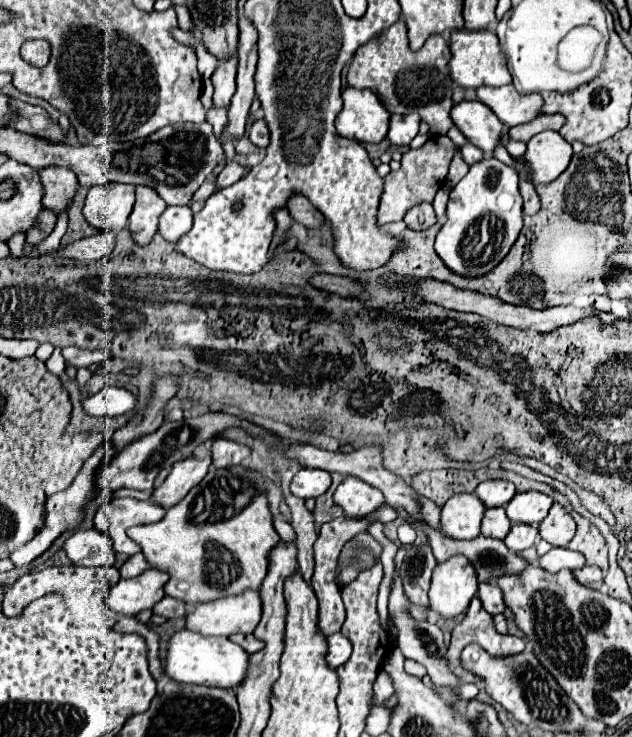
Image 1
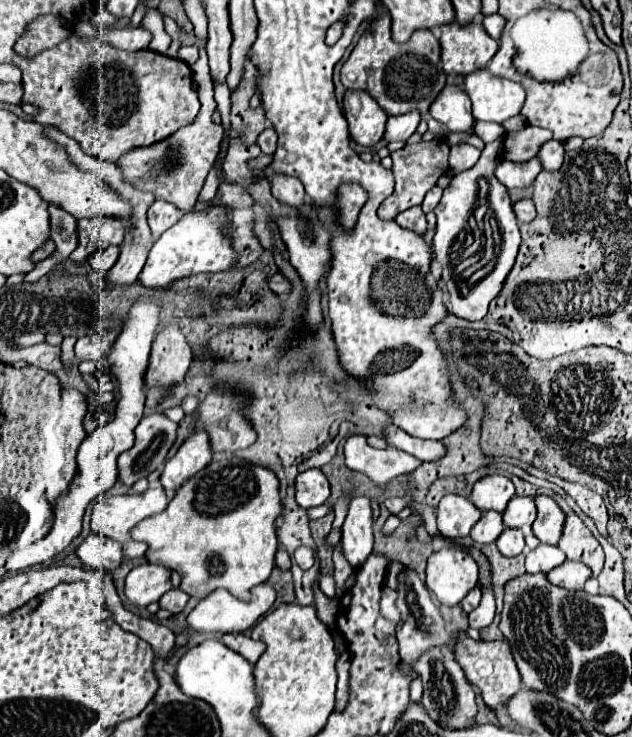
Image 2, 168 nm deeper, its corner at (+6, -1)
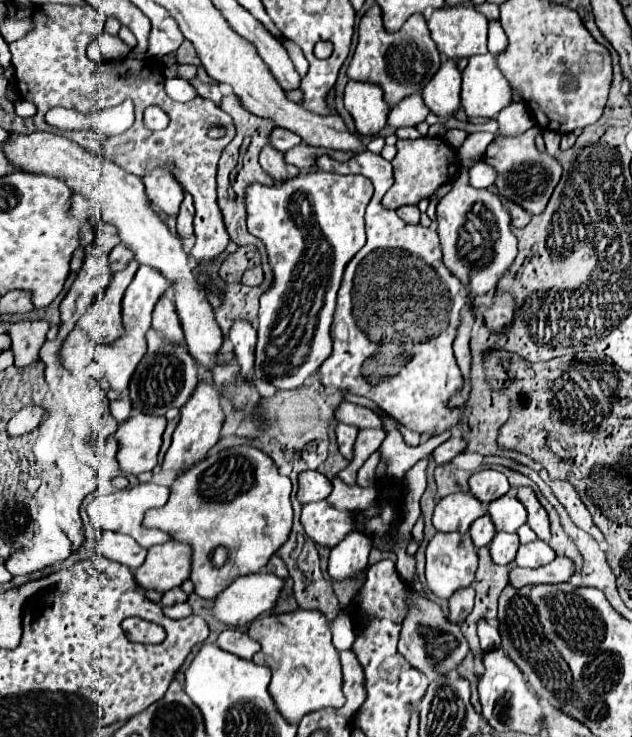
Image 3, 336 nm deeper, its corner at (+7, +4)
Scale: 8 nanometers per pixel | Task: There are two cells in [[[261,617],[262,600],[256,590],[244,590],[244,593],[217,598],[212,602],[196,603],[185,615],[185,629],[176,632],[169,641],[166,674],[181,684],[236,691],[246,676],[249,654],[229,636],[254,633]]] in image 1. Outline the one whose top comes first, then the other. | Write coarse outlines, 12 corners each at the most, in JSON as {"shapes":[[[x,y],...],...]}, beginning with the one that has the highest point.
{"shapes":[[[259,591],[196,603],[185,629],[204,636],[254,633]],[[171,637],[166,674],[236,691],[249,654],[229,637]]]}

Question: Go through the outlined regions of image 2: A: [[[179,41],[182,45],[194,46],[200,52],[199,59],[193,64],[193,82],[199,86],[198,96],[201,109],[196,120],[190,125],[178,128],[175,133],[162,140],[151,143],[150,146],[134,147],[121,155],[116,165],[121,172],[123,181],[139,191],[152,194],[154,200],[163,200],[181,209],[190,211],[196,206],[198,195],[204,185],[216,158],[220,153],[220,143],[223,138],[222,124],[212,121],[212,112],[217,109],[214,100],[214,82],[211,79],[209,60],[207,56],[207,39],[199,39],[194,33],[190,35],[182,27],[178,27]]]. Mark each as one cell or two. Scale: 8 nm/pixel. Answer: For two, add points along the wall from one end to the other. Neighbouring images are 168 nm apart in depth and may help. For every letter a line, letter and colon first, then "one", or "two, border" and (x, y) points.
A: one

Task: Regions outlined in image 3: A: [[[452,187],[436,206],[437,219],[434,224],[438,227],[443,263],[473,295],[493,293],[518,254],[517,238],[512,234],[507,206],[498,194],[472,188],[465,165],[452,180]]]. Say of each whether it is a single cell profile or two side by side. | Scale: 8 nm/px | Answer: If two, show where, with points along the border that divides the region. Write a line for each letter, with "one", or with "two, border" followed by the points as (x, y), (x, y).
A: one

